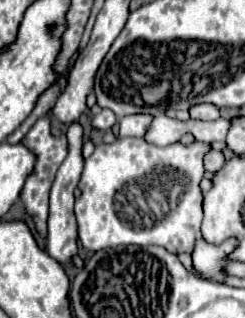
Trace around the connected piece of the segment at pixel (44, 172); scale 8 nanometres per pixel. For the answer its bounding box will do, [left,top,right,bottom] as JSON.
[19,117,67,239]

